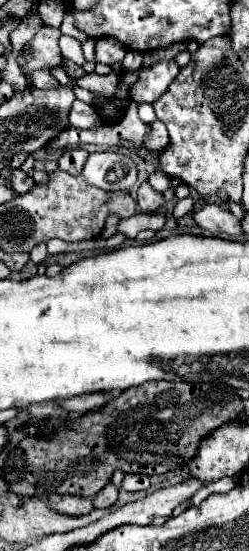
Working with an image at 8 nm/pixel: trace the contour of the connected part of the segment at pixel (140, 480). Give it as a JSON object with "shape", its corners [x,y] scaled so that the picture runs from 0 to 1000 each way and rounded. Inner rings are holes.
{"shape":[[[506,862],[490,873],[490,887],[586,891],[586,887],[602,887],[602,869],[594,869],[594,862]]]}

